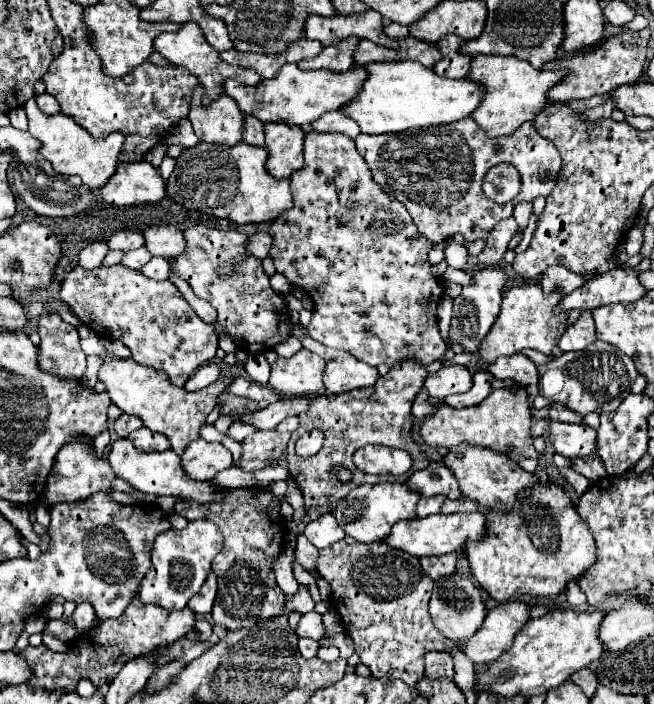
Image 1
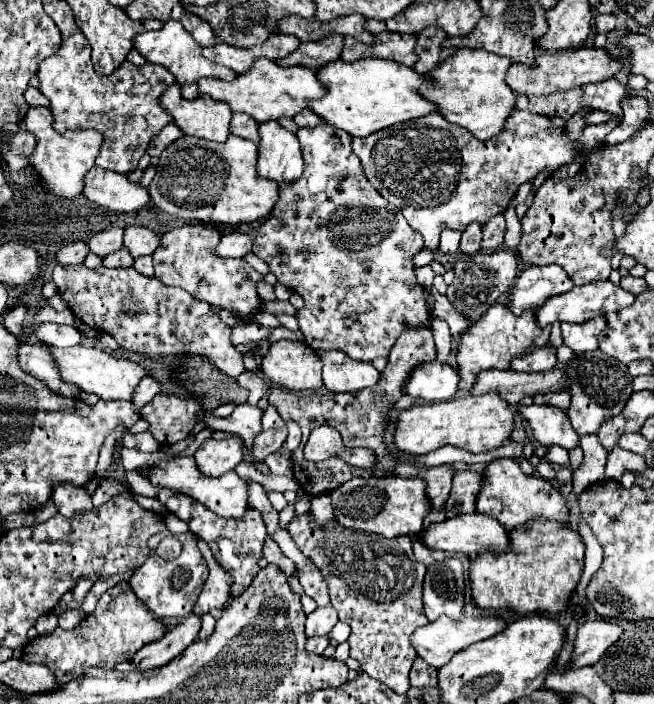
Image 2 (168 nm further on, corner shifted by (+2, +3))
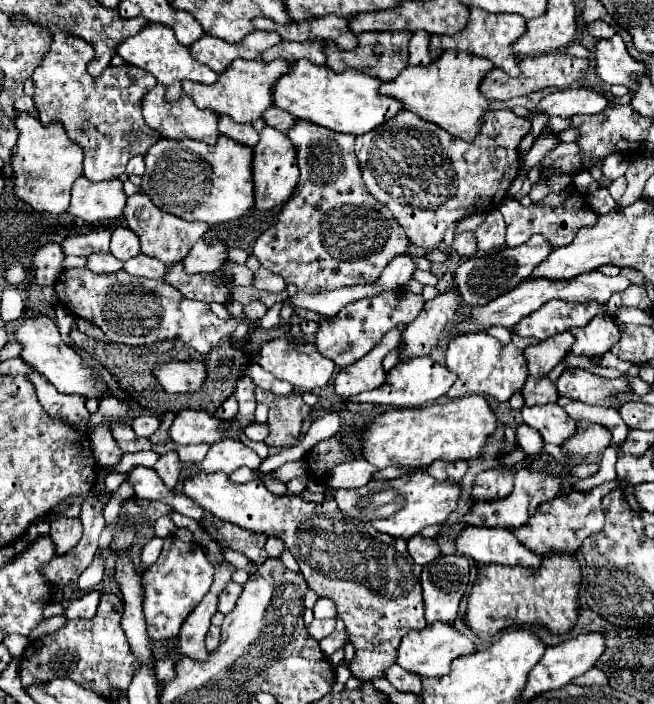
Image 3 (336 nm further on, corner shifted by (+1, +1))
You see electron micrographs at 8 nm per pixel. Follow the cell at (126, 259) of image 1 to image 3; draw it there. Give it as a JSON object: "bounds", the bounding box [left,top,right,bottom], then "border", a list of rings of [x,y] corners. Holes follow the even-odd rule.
{"bounds":[87,255,123,273],"border":[[[89,255],[87,257],[87,269],[91,269],[93,273],[115,273],[119,269],[123,269],[123,263],[119,259],[115,259],[113,255]]]}

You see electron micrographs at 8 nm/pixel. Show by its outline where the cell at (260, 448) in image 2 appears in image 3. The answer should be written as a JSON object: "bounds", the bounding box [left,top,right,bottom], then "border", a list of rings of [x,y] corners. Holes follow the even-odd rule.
{"bounds":[255,387,311,447],"border":[[[255,387],[255,397],[269,407],[269,437],[267,447],[291,447],[301,437],[301,425],[311,421],[311,407],[303,403],[301,393],[291,393],[287,397],[275,395],[261,387]]]}

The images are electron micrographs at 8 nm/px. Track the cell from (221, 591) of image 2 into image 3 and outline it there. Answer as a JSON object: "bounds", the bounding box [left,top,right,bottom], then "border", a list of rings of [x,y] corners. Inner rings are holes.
{"bounds":[219,581,243,615],"border":[[[233,581],[225,587],[225,591],[223,591],[221,597],[219,597],[219,611],[221,611],[223,615],[227,615],[227,613],[233,611],[233,607],[235,607],[241,591],[243,591],[243,587],[241,587],[239,583],[233,583]]]}

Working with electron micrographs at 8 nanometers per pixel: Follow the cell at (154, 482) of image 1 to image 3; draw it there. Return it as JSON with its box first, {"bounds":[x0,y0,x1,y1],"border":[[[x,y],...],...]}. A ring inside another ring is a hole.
{"bounds":[183,471,427,681],"border":[[[221,471],[213,475],[199,473],[187,479],[183,489],[187,497],[199,503],[205,511],[213,513],[217,519],[235,523],[241,529],[253,533],[277,537],[285,543],[285,547],[297,559],[299,571],[303,573],[307,585],[317,593],[317,597],[331,599],[337,605],[339,619],[345,621],[345,627],[349,629],[351,635],[351,643],[355,647],[355,659],[351,663],[351,671],[355,677],[361,677],[363,681],[383,677],[385,669],[393,665],[397,659],[397,647],[401,637],[409,631],[419,631],[427,625],[423,617],[423,595],[419,583],[421,565],[415,565],[411,561],[411,555],[407,553],[407,541],[393,539],[385,533],[379,533],[375,527],[369,527],[357,519],[349,519],[349,515],[345,515],[333,499],[313,503],[305,501],[299,495],[295,497],[275,495],[263,485],[263,481],[249,481],[243,485],[235,485],[229,481],[227,475],[221,475]]]}

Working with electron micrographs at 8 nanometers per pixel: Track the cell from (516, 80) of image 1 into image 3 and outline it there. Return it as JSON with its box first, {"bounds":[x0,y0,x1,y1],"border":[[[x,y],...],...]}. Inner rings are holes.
{"bounds":[379,51,493,141],"border":[[[443,51],[439,59],[431,61],[425,67],[405,67],[405,71],[401,71],[397,79],[381,83],[379,91],[381,95],[401,101],[407,111],[413,111],[421,119],[435,123],[449,135],[459,137],[463,141],[473,141],[479,133],[483,113],[489,105],[489,99],[481,95],[479,85],[485,73],[491,69],[493,63],[489,63],[489,59],[481,59],[477,55],[461,51]]]}

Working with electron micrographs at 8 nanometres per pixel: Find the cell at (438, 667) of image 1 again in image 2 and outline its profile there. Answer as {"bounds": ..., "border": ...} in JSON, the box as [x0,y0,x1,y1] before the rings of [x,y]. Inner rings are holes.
{"bounds":[410,657,438,687],"border":[[[418,657],[412,665],[412,671],[410,671],[410,685],[436,687],[436,673],[438,673],[438,669],[432,669],[428,663],[420,661],[420,657]]]}

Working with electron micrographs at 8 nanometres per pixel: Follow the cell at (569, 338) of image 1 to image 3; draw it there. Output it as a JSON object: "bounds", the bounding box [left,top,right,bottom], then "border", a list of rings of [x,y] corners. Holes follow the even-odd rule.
{"bounds":[571,315,621,355],"border":[[[595,315],[587,327],[581,327],[581,331],[571,331],[575,335],[575,343],[571,351],[575,355],[603,355],[607,353],[613,343],[621,337],[621,331],[617,323],[607,315]]]}

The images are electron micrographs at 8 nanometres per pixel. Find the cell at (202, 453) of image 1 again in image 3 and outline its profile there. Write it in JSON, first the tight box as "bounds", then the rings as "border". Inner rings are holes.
{"bounds":[201,439,261,475],"border":[[[223,439],[219,443],[213,443],[207,451],[207,457],[201,463],[201,469],[205,473],[213,473],[213,471],[223,471],[227,475],[231,475],[233,471],[237,471],[239,467],[249,467],[249,469],[257,469],[261,465],[261,459],[257,457],[257,453],[249,447],[245,447],[241,441],[237,439]]]}

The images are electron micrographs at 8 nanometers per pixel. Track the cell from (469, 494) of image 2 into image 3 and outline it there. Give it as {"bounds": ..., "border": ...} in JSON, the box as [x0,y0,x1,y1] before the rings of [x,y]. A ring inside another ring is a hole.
{"bounds":[471,467,513,503],"border":[[[497,467],[497,469],[487,469],[477,475],[473,493],[471,493],[471,503],[477,499],[503,499],[513,491],[513,469],[509,467]]]}

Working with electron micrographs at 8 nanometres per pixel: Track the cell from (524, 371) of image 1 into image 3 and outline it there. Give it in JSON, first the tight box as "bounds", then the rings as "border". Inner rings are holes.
{"bounds":[525,331,573,377],"border":[[[569,331],[561,335],[553,335],[553,339],[545,339],[537,345],[529,345],[525,349],[527,369],[533,377],[547,377],[549,371],[571,351],[573,335]]]}

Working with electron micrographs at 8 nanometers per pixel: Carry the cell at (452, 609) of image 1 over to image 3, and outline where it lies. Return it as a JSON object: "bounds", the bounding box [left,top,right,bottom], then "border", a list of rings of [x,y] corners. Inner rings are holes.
{"bounds":[421,555,469,623],"border":[[[439,555],[423,567],[421,587],[427,623],[453,623],[461,597],[469,583],[469,559],[465,555]]]}

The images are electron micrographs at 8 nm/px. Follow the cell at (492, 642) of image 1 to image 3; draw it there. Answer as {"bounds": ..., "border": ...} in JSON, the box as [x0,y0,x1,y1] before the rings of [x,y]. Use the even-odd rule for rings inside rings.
{"bounds":[397,623,475,677],"border":[[[433,623],[421,631],[409,631],[409,635],[405,635],[405,639],[401,639],[401,643],[397,647],[397,665],[401,665],[405,671],[411,671],[419,677],[441,677],[441,675],[449,673],[449,665],[453,659],[457,659],[461,655],[469,655],[473,651],[475,651],[475,647],[469,641],[469,637],[455,631],[447,623]]]}

